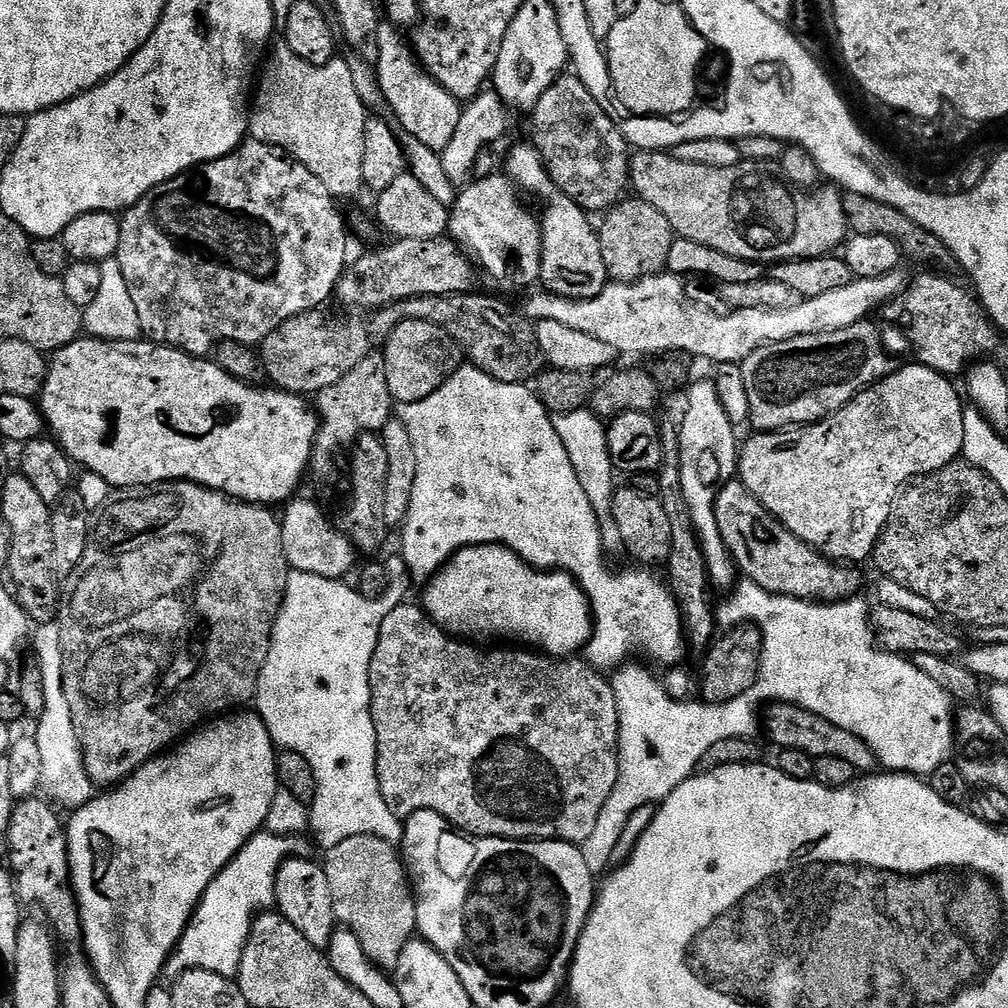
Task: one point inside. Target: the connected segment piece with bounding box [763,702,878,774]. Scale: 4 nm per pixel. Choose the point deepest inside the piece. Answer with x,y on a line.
789,726

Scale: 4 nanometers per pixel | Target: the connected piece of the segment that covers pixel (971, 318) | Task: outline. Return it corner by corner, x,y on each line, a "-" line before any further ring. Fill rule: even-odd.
924,270
921,276
911,277
910,283
900,295
883,305
882,313
892,324
897,324
904,331
908,344
912,347
915,363
924,364
930,370
941,372
943,376
956,378
963,373
977,358
988,358
996,348
998,329
988,319
987,312
978,303
977,297
968,292
960,284
955,284
948,274
937,274
932,270

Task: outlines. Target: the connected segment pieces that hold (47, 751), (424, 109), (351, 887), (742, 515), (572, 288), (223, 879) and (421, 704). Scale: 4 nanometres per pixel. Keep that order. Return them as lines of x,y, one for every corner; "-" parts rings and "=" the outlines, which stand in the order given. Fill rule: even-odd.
56,622
39,625
30,636
30,644
36,647
37,661
35,660
35,663
39,667
42,682
46,686
46,710
42,710
42,714
38,717
37,724
40,725
34,731
34,737
39,753
42,754
41,785
43,791
48,791
47,795
61,809
75,810
92,800
94,785
84,769
84,756
80,753
80,743
74,734
74,722
70,718
70,706
66,703
66,694
62,686
64,669
62,668
60,641
61,635
=
382,22
378,26
379,54
375,69
380,78
384,104
392,107
397,120
395,123
400,123
407,135
418,138
422,146
442,154
446,146
450,146
454,130
458,130
462,104
420,67
413,45
404,41
403,34
405,33
399,27
389,22
=
359,836
338,842
338,846
327,849
325,856
328,857
322,860
322,867
330,882
335,919
340,919
344,923
341,925
356,935
358,942
362,942
362,950
366,950
369,960
377,968
394,970
398,958
402,958
402,950
416,932
416,898
397,845
377,836
=
733,478
720,485
716,494
716,517
718,518
718,528
722,538
728,546
728,552
731,553
736,562
737,569
747,579
753,580
762,590
770,590
779,596
793,596
799,600
811,600
813,602
835,602
837,600
847,600
855,597
860,588
860,576
855,572
855,567
845,566
843,563
830,560
822,555
817,548
812,548
802,538
790,534
750,490
746,490
739,478
=
526,143
514,147
508,154
506,160
505,175
523,192
536,194
544,203
544,216
540,221
540,280
543,287
551,292
553,296
570,298
571,300
589,300
598,294
610,282
606,262
602,258
602,246
604,245
601,233
596,233
596,228
591,224
589,213
579,208
569,196
559,188
550,178
545,168
544,160
538,154
535,145
=
261,830
252,836
240,853
220,871
218,878
210,882
188,929
166,962
163,975
175,978
186,974
186,970
191,968
201,968
229,978
235,977
242,962
242,950
250,938
253,920
276,903
278,870
289,858
312,858
317,855
315,852
318,852
317,845
304,834
279,836
=
405,602
398,605
390,614
386,614
386,622
382,622
382,630
378,634
378,646
374,650
374,658
370,662
370,694
372,695
372,717
374,718
374,734
376,735
376,773
382,794
386,798
386,806
394,815
407,818
413,816
418,810
430,810
442,818
446,818
453,829
467,834
473,838
486,840
561,840
567,844
583,846
586,838
594,826
598,826
598,814
602,814
602,806
606,806
606,798
614,790
618,782
618,766
620,765
620,731
618,730
618,702
614,698
611,679
601,669
593,668
591,664
580,658
553,658
547,654
541,654
536,650
516,650
520,652
483,652
483,647
472,642
465,642
436,625
428,617
427,612
419,603

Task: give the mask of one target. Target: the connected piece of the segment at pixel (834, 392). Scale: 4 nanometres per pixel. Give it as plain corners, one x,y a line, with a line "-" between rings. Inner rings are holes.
872,322
846,326
846,330
834,330
834,334
806,334
802,338
790,338
786,342
767,344
754,350
742,362
746,395
749,398
750,424
762,432
779,432
793,426
807,426
832,416
842,406
851,402
858,393
881,380
893,371
894,363
888,357
880,332

